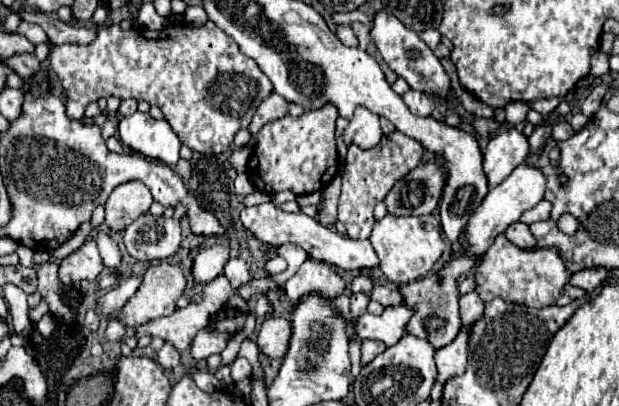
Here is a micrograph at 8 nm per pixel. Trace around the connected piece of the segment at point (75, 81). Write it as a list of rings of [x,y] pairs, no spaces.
[[[208,21],[204,27],[178,23],[160,31],[124,31],[120,25],[102,25],[98,27],[98,37],[90,45],[54,45],[50,51],[50,65],[66,89],[66,115],[70,119],[82,119],[86,105],[90,101],[98,101],[100,97],[112,95],[120,99],[132,97],[138,101],[148,101],[150,105],[158,105],[162,109],[178,139],[198,153],[228,151],[236,131],[248,127],[262,99],[272,93],[272,83],[256,61],[246,57],[234,39],[230,39],[212,21]]]

